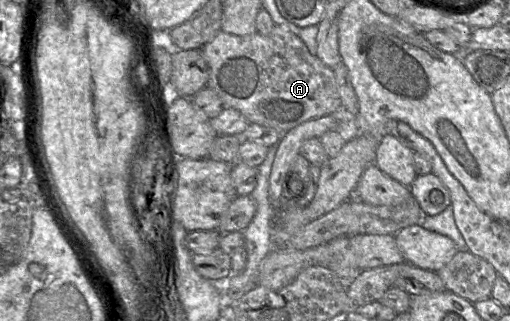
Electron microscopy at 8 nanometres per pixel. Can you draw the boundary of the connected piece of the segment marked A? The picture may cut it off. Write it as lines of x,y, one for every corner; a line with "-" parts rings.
279,25
266,36
258,32
237,36
220,30
201,51
209,69
206,87
217,93
225,108
239,111
250,124
286,134
306,121
331,115
342,106
333,69
310,54
298,36

